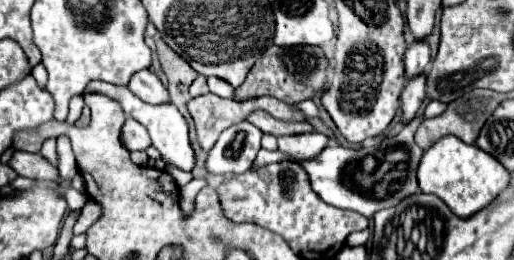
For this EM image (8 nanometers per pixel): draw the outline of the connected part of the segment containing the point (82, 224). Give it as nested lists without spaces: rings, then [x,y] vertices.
[[[87,202],[85,208],[83,208],[81,214],[79,214],[79,220],[77,220],[73,232],[75,232],[75,234],[83,234],[97,218],[99,218],[99,206],[97,206],[95,202]]]

